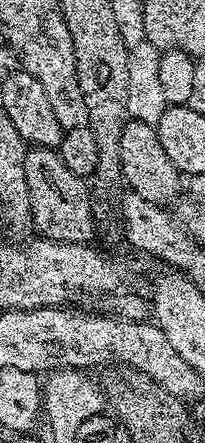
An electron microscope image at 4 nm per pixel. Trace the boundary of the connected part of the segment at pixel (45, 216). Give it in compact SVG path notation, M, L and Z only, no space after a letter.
M28 148L25 181L29 190L30 222L42 238L64 242L92 242L95 233L93 203L88 183L69 170L54 148Z

